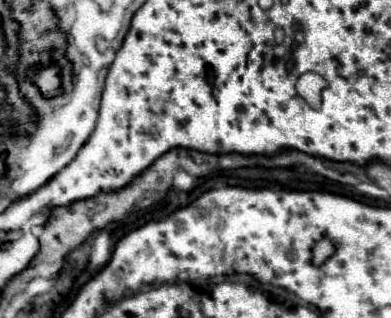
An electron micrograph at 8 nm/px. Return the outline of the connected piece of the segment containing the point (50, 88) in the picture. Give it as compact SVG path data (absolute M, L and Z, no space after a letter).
M51 60L49 64L31 64L27 68L27 78L33 86L37 86L37 90L45 100L63 94L61 66L55 60Z

